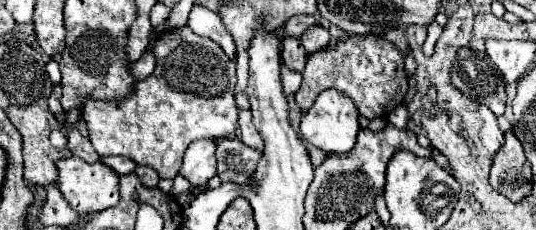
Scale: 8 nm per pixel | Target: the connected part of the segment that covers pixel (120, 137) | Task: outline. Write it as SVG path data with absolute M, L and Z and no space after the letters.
M187 25L181 27L181 29L167 29L167 31L163 31L155 39L155 43L153 43L153 55L155 55L155 71L147 79L135 83L133 95L129 95L125 99L117 99L117 101L93 101L91 99L91 101L87 101L83 105L83 119L87 123L91 143L93 143L95 151L99 155L123 155L123 157L133 159L137 165L149 165L149 167L153 167L159 173L159 177L163 177L163 179L165 177L173 179L179 173L179 169L181 169L181 159L183 159L185 149L193 141L197 141L197 139L223 139L223 137L233 135L233 131L237 129L237 113L239 113L239 109L237 109L237 103L235 103L235 81L237 81L235 79L235 61L231 61L217 43L213 43L211 39L205 39L205 37L195 35Z

